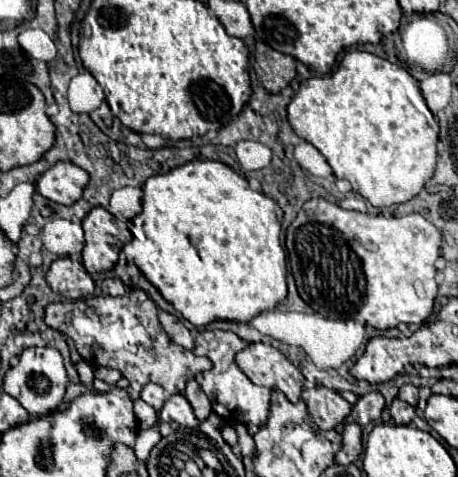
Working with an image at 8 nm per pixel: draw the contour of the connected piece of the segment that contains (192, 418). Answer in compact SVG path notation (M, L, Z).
M172 395L164 403L162 411L158 413L158 419L166 421L166 423L176 421L182 427L196 427L196 423L198 423L198 419L192 411L192 405L188 403L188 399L184 395Z

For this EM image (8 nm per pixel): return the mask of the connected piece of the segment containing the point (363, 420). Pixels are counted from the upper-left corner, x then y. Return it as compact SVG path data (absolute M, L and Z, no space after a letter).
M370 391L368 395L360 397L358 403L352 407L352 413L348 415L348 421L354 421L358 425L368 425L370 421L380 419L384 409L384 397L378 391Z

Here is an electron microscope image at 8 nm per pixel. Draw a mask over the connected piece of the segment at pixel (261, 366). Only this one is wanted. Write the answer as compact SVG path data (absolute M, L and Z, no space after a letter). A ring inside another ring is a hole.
M250 343L236 355L236 363L254 385L282 391L290 403L296 403L304 391L300 369L272 345Z

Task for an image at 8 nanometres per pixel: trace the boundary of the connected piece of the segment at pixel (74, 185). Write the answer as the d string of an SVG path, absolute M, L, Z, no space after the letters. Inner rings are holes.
M56 163L44 171L36 183L36 191L60 205L72 205L82 197L90 175L74 163Z

